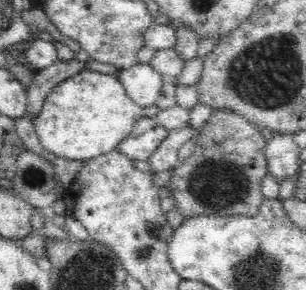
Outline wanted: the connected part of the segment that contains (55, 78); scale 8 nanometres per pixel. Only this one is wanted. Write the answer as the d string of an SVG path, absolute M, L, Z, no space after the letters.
M70 59L69 61L57 60L54 64L39 69L32 76L32 82L30 82L30 86L27 89L28 120L32 121L36 118L36 114L42 110L44 101L54 86L60 84L60 81L78 74L86 67L85 62Z

